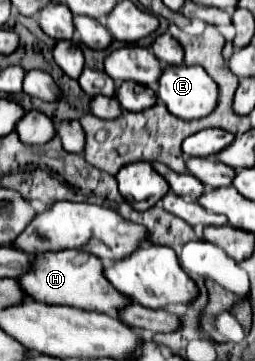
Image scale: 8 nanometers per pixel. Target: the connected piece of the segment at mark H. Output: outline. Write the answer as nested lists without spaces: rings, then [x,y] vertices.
[[[64,250],[60,254],[44,254],[34,258],[32,270],[18,278],[20,286],[26,290],[30,298],[44,304],[60,304],[72,306],[80,310],[96,310],[96,312],[118,312],[132,304],[132,300],[118,292],[104,276],[102,262],[88,252],[82,250]]]

